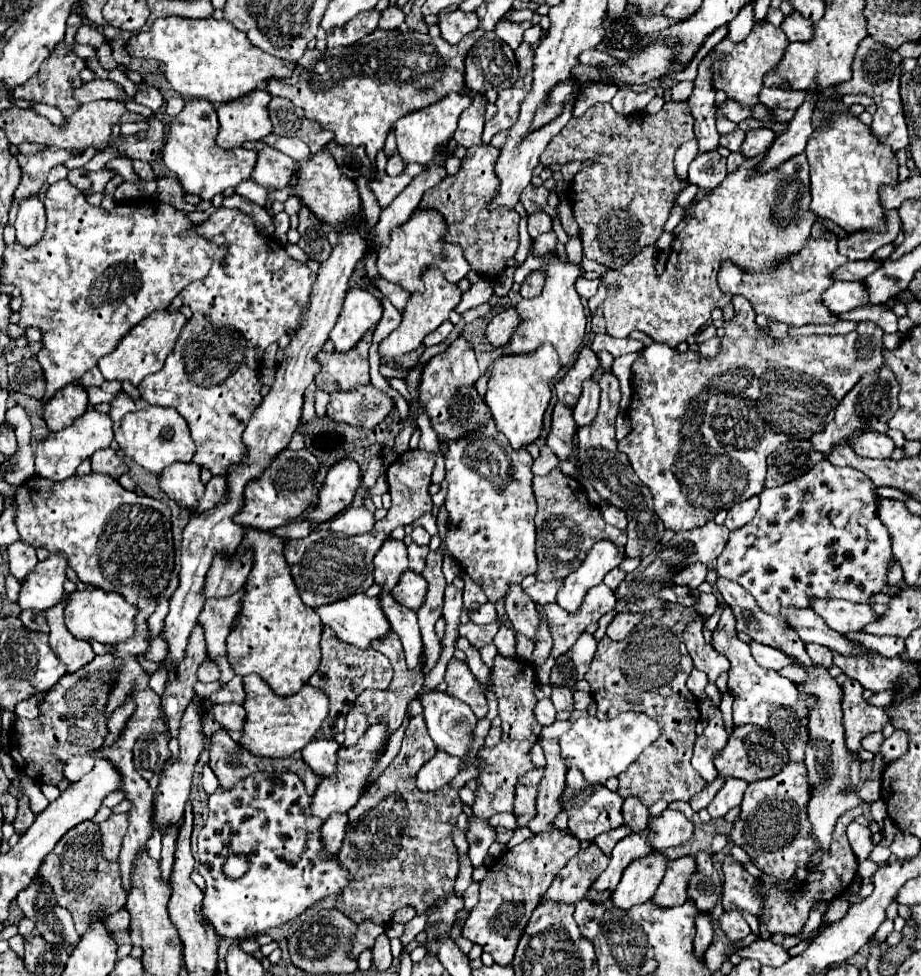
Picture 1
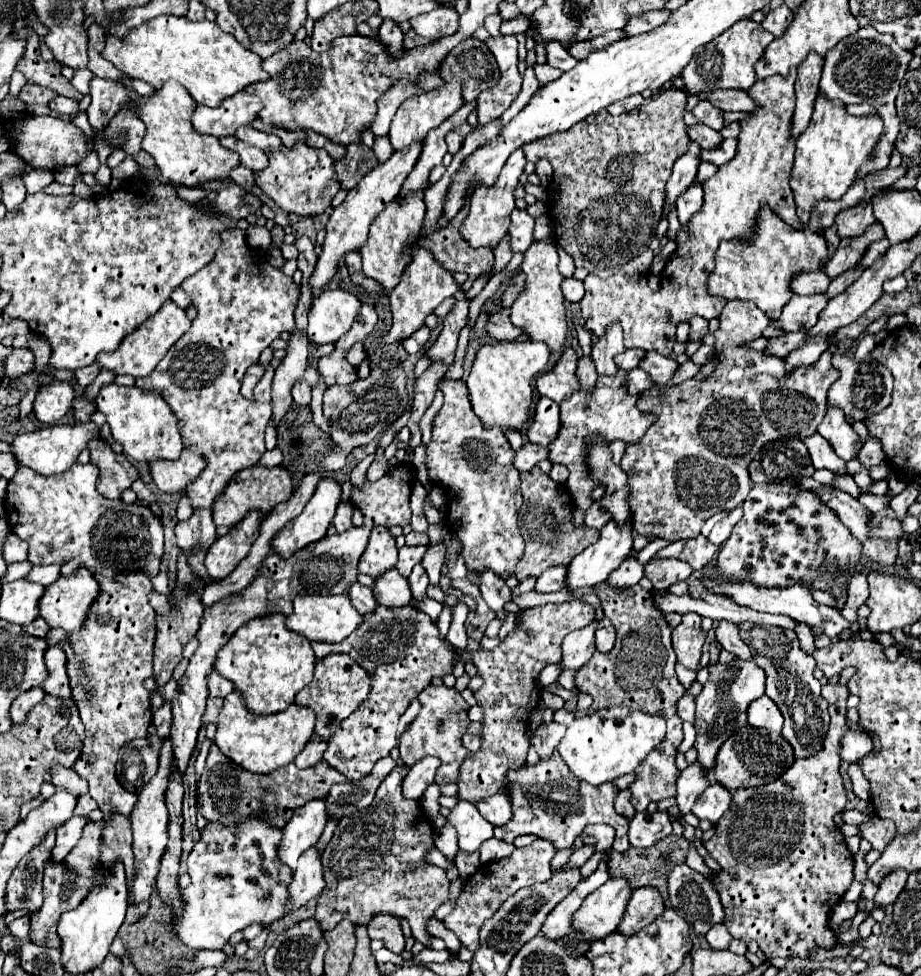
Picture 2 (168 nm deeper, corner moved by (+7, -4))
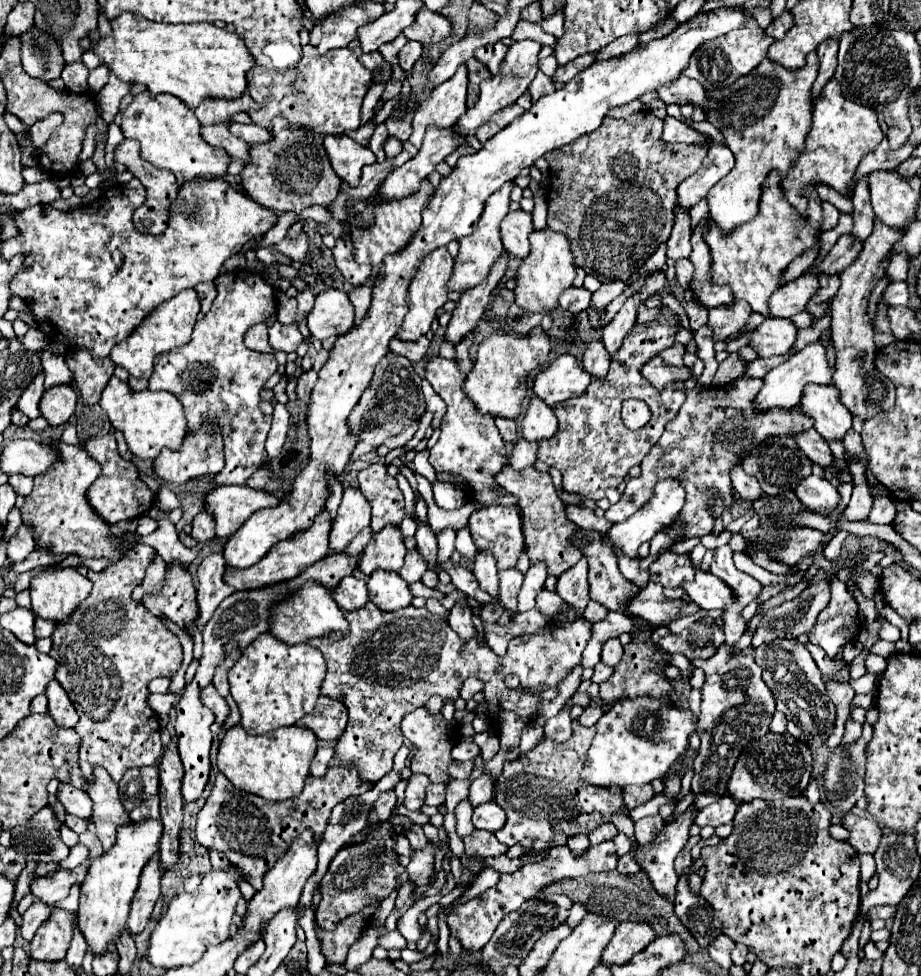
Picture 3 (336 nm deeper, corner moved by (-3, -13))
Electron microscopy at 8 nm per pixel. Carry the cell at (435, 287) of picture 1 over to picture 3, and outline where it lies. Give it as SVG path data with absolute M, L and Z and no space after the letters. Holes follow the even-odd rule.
M446 246L432 250L428 256L424 256L420 268L416 270L416 276L412 278L412 284L408 286L408 312L404 318L404 324L398 332L400 340L418 340L420 336L428 334L432 320L436 318L436 310L448 302L448 292L446 292L446 282L452 276L452 264L454 258L446 250Z

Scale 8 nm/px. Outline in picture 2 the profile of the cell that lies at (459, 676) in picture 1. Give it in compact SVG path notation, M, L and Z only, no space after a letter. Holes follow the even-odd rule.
M428 685L420 695L418 695L422 709L418 717L410 723L410 729L404 731L400 739L400 759L404 765L412 765L420 761L422 757L434 755L442 761L442 767L438 769L438 785L444 783L458 783L460 781L460 767L464 759L468 757L470 751L462 747L462 735L468 731L470 719L468 719L468 709L470 705L462 699L460 691L456 687L446 687L446 685Z

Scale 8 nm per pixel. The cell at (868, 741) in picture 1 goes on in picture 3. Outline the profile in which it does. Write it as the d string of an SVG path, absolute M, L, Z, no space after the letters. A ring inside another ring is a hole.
M850 718L850 720L846 722L846 732L844 732L844 738L842 738L842 744L844 744L844 746L848 746L848 744L856 742L856 740L860 738L860 734L862 734L862 724Z

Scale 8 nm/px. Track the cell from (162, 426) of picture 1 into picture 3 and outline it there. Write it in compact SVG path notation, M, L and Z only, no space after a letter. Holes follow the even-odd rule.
M112 376L112 380L106 384L102 392L100 406L108 414L112 428L124 434L128 450L134 456L154 460L162 448L180 450L188 426L180 400L176 400L176 396L172 396L170 392L150 392L150 390L136 392L128 386L128 382L122 382L120 378Z

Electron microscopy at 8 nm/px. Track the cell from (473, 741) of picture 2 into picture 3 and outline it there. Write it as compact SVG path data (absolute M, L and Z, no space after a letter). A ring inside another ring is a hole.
M458 740L456 748L452 748L452 758L454 760L474 760L476 756L480 756L480 748L474 742Z

